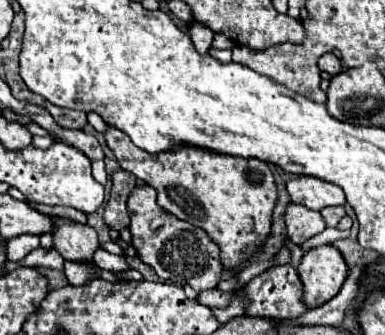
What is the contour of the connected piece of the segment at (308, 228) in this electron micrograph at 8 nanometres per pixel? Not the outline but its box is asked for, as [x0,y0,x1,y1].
[286,203,324,245]

